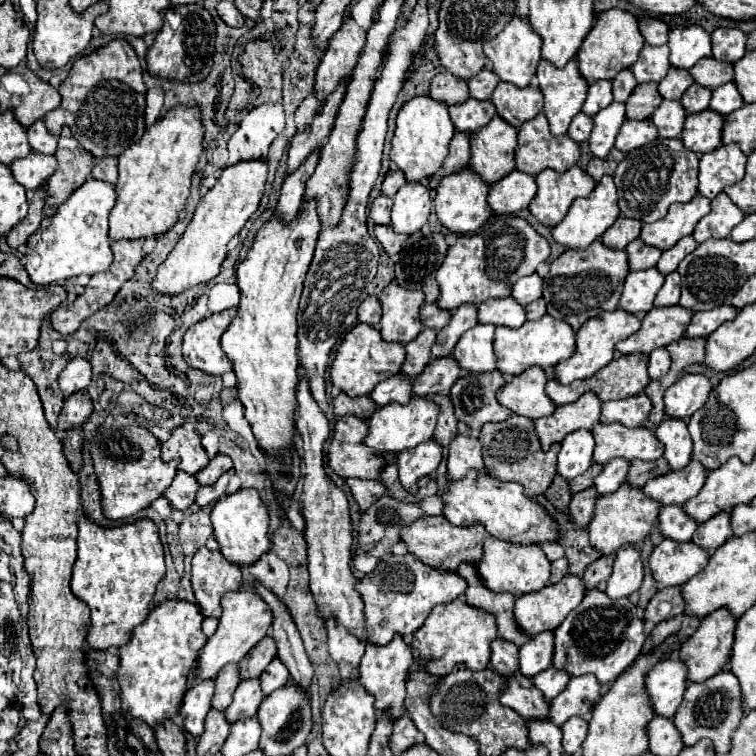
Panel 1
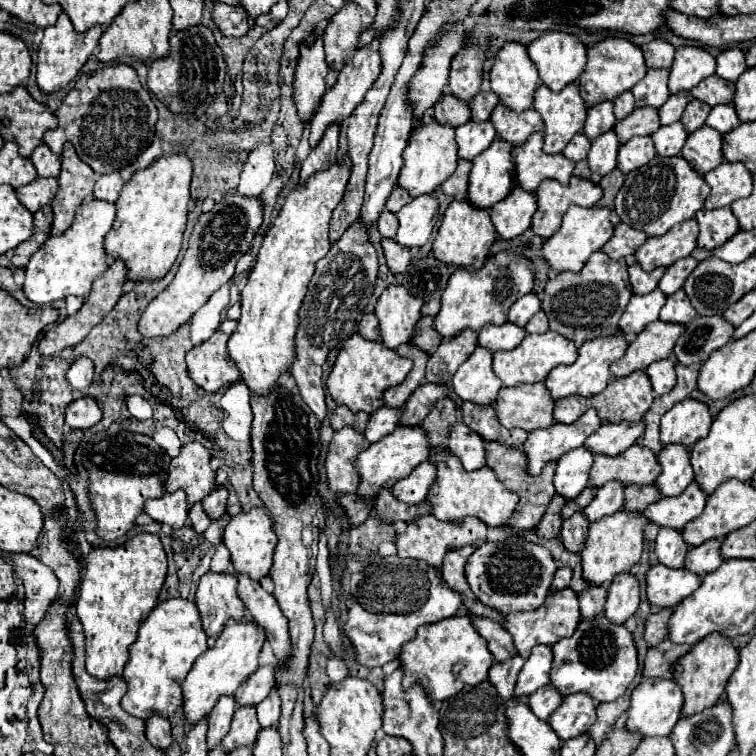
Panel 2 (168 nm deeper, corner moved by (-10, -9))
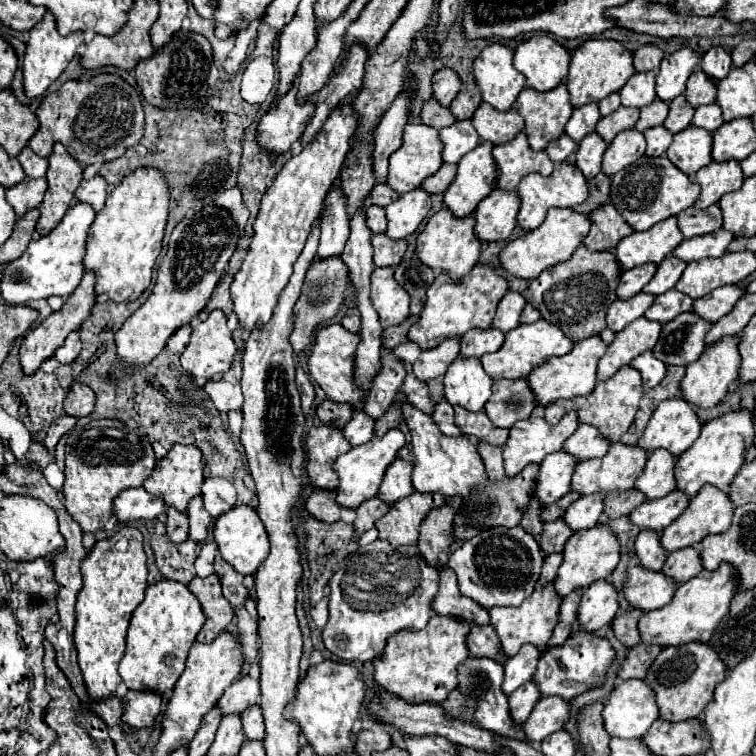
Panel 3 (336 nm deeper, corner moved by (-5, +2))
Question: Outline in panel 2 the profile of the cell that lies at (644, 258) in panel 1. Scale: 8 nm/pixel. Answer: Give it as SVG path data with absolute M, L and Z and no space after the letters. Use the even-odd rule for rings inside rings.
M634 263L634 265L628 269L628 273L630 273L632 293L634 293L634 295L646 295L646 293L650 293L650 291L654 291L654 289L658 287L660 277L664 275L664 267L658 267L658 269L654 269L654 271L646 273L646 271L640 269L638 263Z

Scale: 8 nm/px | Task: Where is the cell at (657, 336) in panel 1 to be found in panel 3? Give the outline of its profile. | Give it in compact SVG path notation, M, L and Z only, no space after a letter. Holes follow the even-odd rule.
M645 316L637 318L631 326L617 332L615 340L609 344L605 356L599 360L597 378L607 380L611 378L621 366L631 364L633 358L651 350L659 340L661 324L647 320Z

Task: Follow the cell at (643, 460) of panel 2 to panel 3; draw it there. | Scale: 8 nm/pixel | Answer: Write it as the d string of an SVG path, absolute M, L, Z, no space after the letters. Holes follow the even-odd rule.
M613 442L605 456L581 460L577 464L573 472L573 480L571 480L571 490L579 494L593 494L593 492L609 494L613 490L629 490L639 478L639 474L643 472L645 464L647 464L647 450L639 446L627 446L623 442Z

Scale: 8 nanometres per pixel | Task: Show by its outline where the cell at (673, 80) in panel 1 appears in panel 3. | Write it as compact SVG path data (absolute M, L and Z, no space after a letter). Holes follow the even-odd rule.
M653 100L653 104L649 104L647 108L641 110L641 116L639 116L639 122L637 122L637 128L635 130L647 130L647 128L653 128L653 126L659 126L665 122L667 118L667 112L669 112L669 102L663 102L663 100Z

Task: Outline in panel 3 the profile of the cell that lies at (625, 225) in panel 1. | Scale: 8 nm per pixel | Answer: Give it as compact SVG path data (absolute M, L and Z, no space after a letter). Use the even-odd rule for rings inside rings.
M605 204L591 214L591 232L583 240L583 246L589 250L611 250L629 234L633 234L633 228L611 204Z

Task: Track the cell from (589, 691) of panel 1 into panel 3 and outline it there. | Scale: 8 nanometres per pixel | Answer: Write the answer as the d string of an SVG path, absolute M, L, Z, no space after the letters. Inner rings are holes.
M559 696L541 698L529 720L523 724L523 728L527 728L527 736L531 736L531 742L541 742L549 734L561 730L569 720L569 708L571 704Z

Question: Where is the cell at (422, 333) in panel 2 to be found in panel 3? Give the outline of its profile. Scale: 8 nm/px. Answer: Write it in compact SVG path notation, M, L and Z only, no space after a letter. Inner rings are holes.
M409 316L403 324L399 324L399 326L395 326L395 328L383 330L381 338L385 338L385 340L383 340L385 346L387 346L387 348L397 348L399 344L407 344L407 342L409 342L407 332L409 332L409 328L411 328L415 322L417 322L417 316Z

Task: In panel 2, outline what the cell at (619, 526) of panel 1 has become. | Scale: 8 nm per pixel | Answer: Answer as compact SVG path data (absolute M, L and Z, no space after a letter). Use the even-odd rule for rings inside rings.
M618 511L610 517L604 517L592 523L584 549L580 551L582 579L590 587L600 587L604 583L610 583L614 575L618 575L620 571L632 571L642 555L642 539L644 539L646 525L648 525L648 519L644 519L644 515L626 513L626 511Z

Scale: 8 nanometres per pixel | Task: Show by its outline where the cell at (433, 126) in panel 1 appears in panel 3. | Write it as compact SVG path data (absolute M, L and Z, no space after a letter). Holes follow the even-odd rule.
M407 124L405 126L405 136L403 136L403 146L395 150L389 158L389 174L387 174L387 184L395 188L395 192L405 194L409 190L415 190L421 186L421 182L435 174L443 164L443 142L439 138L439 130L429 128L425 124Z

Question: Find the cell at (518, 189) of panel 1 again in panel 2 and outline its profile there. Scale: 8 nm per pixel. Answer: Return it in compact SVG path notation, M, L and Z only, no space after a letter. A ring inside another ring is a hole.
M516 187L510 191L506 199L490 207L490 219L496 227L496 233L502 239L514 239L530 227L534 211L536 211L534 193Z

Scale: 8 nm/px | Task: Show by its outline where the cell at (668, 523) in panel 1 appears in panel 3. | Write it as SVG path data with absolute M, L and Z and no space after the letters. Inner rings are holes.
M643 530L635 540L635 552L639 562L651 570L661 570L667 560L667 550L661 546L661 534Z

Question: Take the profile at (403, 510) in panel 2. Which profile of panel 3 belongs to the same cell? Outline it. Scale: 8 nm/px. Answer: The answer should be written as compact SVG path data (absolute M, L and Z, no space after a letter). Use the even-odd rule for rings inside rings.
M373 496L371 500L365 500L359 508L357 508L357 518L355 518L355 536L353 540L359 540L363 532L367 532L369 528L373 528L373 524L387 514L387 510L391 508L391 504L385 504L381 498Z

